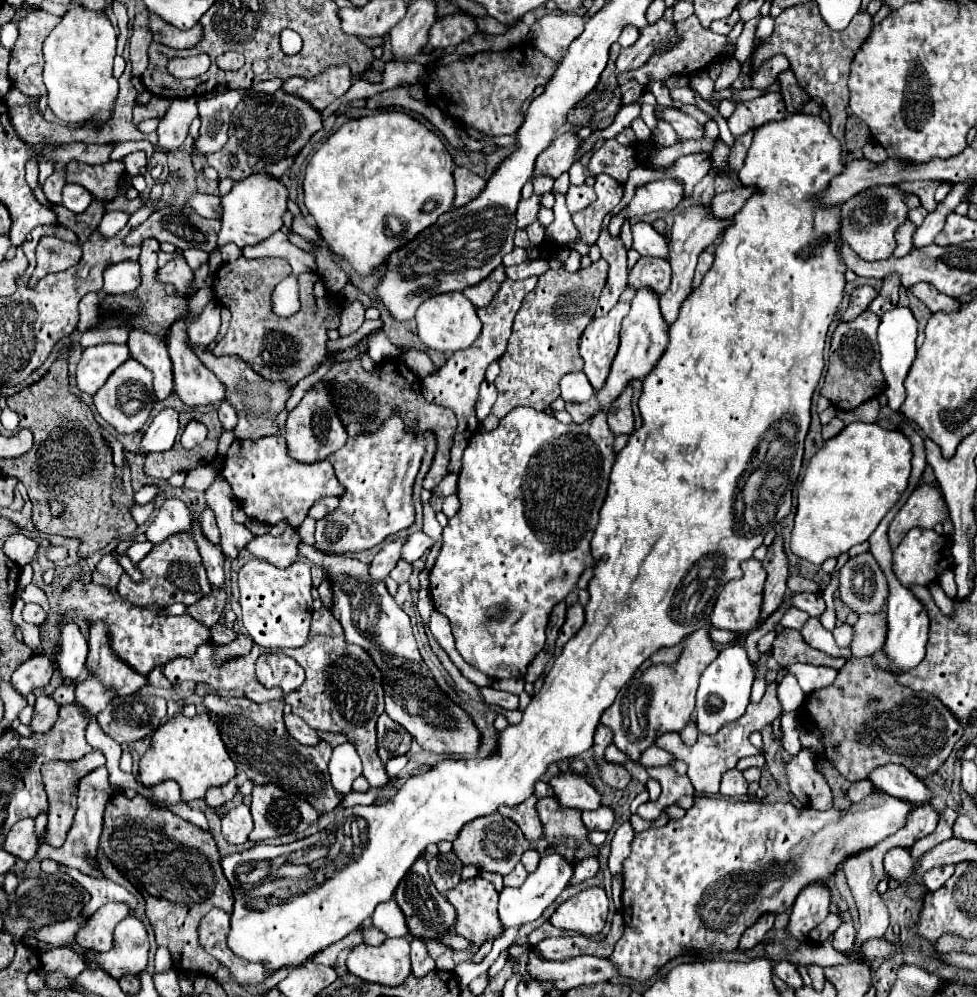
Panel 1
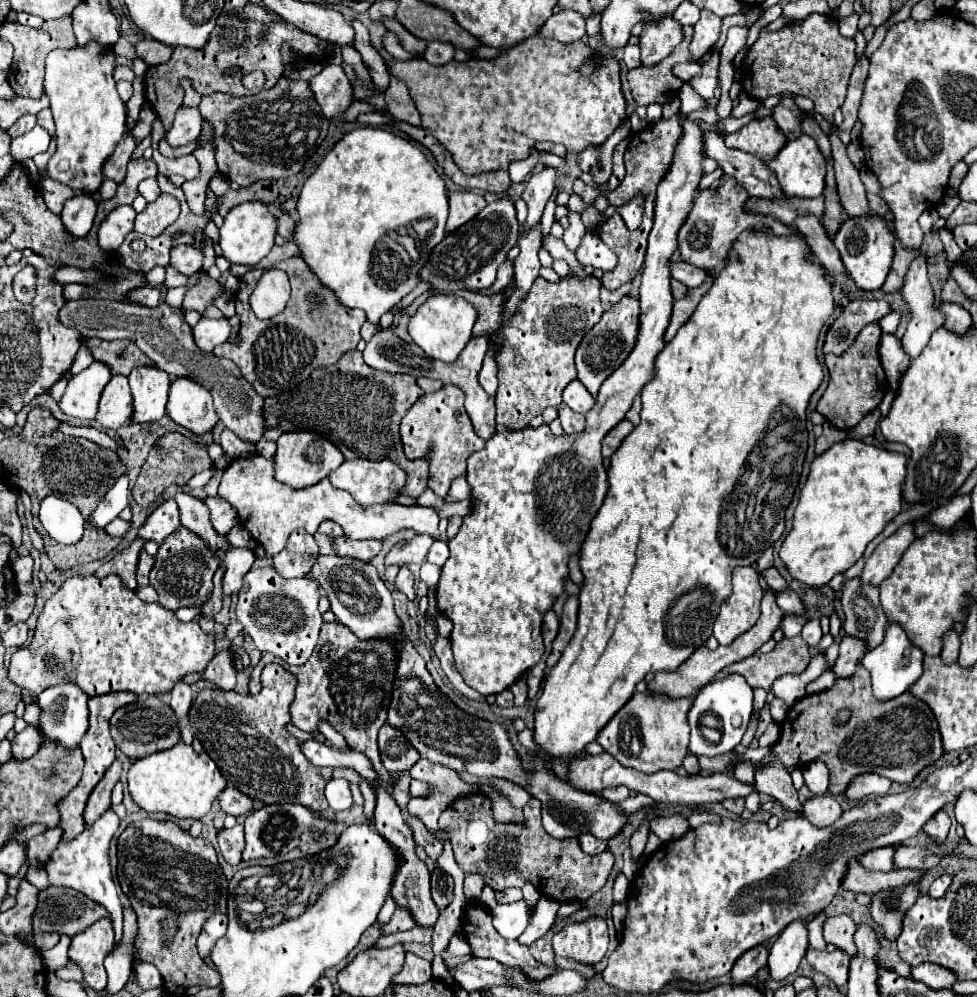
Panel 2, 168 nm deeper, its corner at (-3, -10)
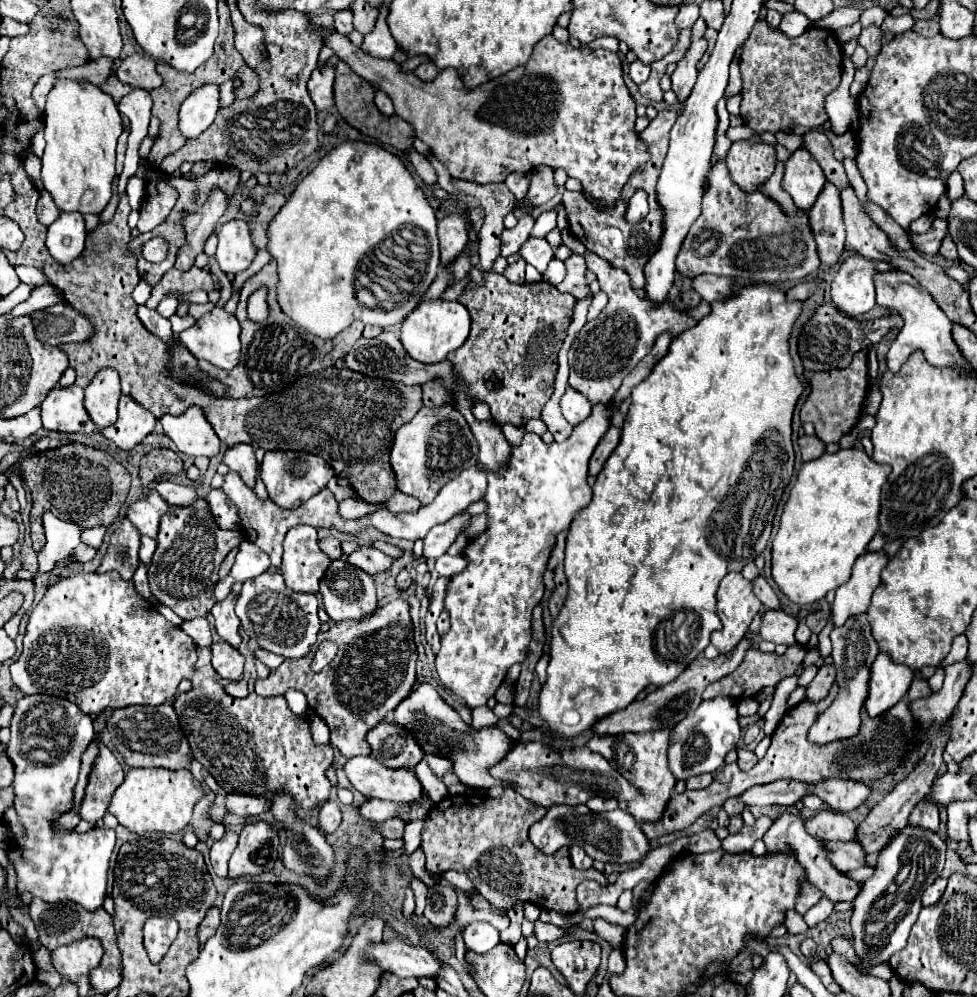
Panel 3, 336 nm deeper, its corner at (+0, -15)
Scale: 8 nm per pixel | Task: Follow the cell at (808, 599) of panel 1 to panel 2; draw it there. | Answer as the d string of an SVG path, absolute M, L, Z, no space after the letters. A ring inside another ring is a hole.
M784 589L784 591L776 591L776 603L784 613L794 613L794 615L802 615L804 613L804 605L800 601L800 597L792 591L792 589Z

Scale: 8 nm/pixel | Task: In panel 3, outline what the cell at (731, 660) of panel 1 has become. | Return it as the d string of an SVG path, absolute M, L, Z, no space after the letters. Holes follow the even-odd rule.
M717 696L715 700L703 700L691 716L683 718L671 730L669 768L677 780L685 780L689 776L703 772L715 772L719 766L725 764L727 752L735 750L739 740L741 740L741 726L739 726L737 700L731 700L731 696Z

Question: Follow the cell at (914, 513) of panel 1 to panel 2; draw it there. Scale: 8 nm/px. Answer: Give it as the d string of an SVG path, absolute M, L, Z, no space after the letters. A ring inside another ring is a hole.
M908 523L908 525L902 525L888 539L878 543L874 553L864 563L860 581L878 587L890 575L892 567L896 567L896 563L900 561L900 557L904 555L904 551L908 549L908 545L912 541L914 541L914 527L912 527L912 523Z

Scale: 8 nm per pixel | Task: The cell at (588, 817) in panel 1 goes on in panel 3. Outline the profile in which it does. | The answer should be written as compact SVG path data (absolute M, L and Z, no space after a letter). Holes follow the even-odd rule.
M571 846L569 852L571 852L571 862L573 862L575 868L585 870L585 868L589 868L589 866L593 864L591 856L587 856L587 852L585 852L583 848L579 848L579 846Z

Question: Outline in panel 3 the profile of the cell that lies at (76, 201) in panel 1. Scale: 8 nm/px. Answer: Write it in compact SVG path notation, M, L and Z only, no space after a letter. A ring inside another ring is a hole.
M61 212L61 216L49 226L47 248L57 262L69 264L71 260L81 256L85 238L87 238L87 230L85 230L83 214Z

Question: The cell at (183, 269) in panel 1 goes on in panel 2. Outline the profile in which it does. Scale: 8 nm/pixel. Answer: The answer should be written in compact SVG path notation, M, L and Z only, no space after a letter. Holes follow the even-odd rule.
M178 245L170 253L170 265L190 277L202 267L202 251L192 245Z

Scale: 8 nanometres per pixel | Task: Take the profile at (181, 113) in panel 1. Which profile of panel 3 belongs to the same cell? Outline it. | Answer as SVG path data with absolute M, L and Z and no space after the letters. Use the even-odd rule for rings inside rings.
M207 84L195 90L181 106L179 112L179 132L191 140L199 136L211 122L219 110L219 86Z

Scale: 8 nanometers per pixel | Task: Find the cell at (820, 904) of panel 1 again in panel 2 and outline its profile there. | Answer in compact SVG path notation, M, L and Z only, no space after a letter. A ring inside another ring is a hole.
M802 919L790 923L790 927L786 927L786 931L782 931L782 935L770 947L768 957L770 979L784 981L788 975L792 975L798 969L802 957L806 955L806 947L808 947L806 923Z

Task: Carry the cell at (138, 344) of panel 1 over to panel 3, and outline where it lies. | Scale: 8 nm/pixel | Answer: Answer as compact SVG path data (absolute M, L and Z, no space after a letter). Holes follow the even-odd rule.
M121 396L119 402L119 418L113 426L101 430L105 438L115 442L121 450L131 450L135 444L139 444L149 432L153 432L157 418L151 416L151 412L139 408L131 396Z

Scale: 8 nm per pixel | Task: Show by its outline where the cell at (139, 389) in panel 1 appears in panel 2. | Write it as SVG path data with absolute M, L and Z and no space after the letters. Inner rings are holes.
M114 375L102 391L96 421L104 427L118 429L130 425L130 387L128 377Z

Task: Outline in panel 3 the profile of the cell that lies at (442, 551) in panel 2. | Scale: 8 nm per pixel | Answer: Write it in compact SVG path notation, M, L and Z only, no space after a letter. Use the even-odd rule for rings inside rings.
M443 554L435 560L435 570L439 572L439 576L445 576L445 578L451 578L453 574L461 572L465 568L465 558L463 556L449 556L449 554Z

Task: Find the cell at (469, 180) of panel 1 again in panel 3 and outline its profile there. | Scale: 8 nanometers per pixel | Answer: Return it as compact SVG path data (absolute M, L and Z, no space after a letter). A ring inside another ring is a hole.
M449 214L439 222L439 242L441 242L441 264L445 266L451 262L451 256L457 256L469 242L469 224L467 218L461 214Z

